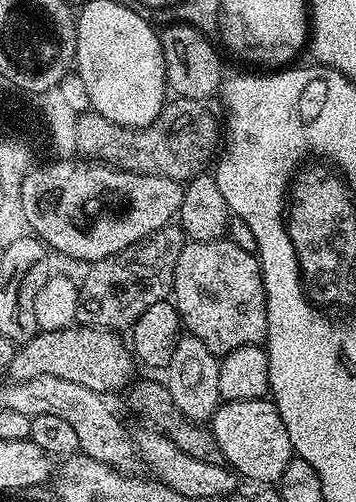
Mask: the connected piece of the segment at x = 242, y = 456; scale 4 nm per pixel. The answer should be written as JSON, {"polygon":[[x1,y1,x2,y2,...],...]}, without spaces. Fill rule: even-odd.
{"polygon":[[267,397,237,402,221,401,210,419,210,429,224,462,241,479,249,478,255,484,279,483,282,472,286,472,286,464,290,464,294,457,290,432,286,432,286,424,282,424,282,416,275,402]]}

